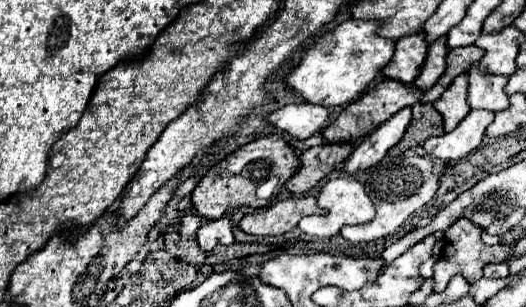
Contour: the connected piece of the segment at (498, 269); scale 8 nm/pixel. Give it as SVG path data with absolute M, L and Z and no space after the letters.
M486 263L484 267L484 277L490 277L490 279L504 279L508 277L508 265L506 263Z

